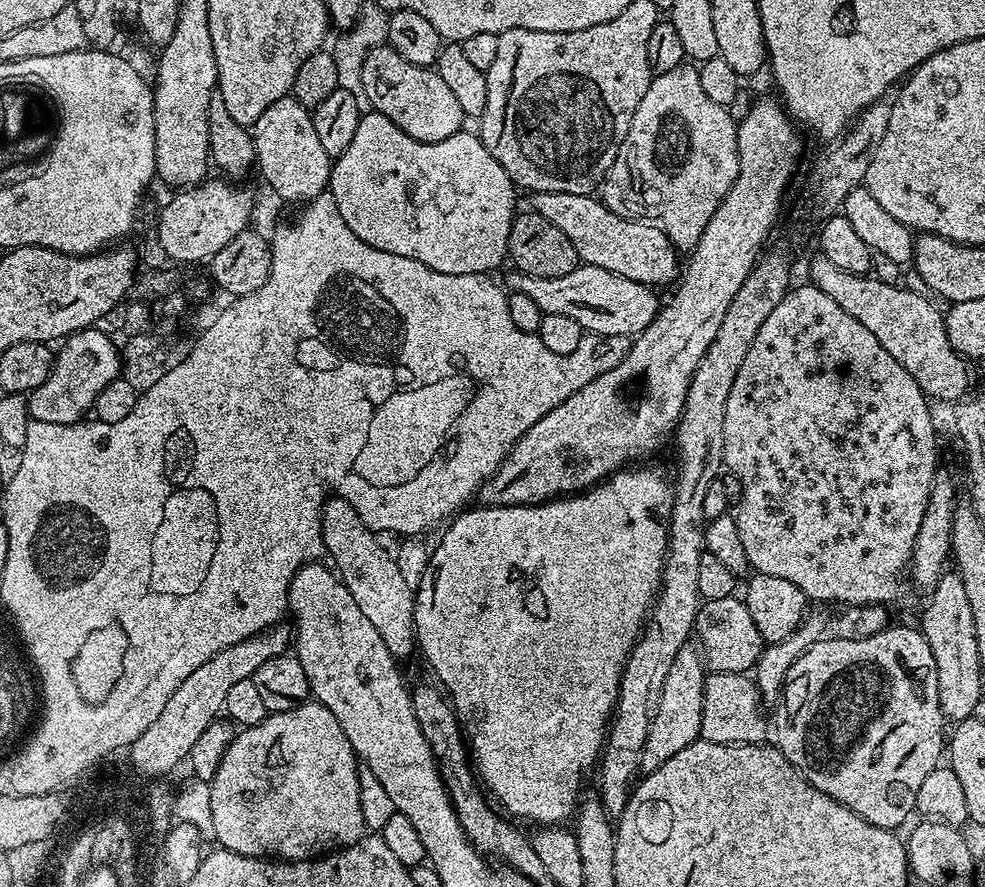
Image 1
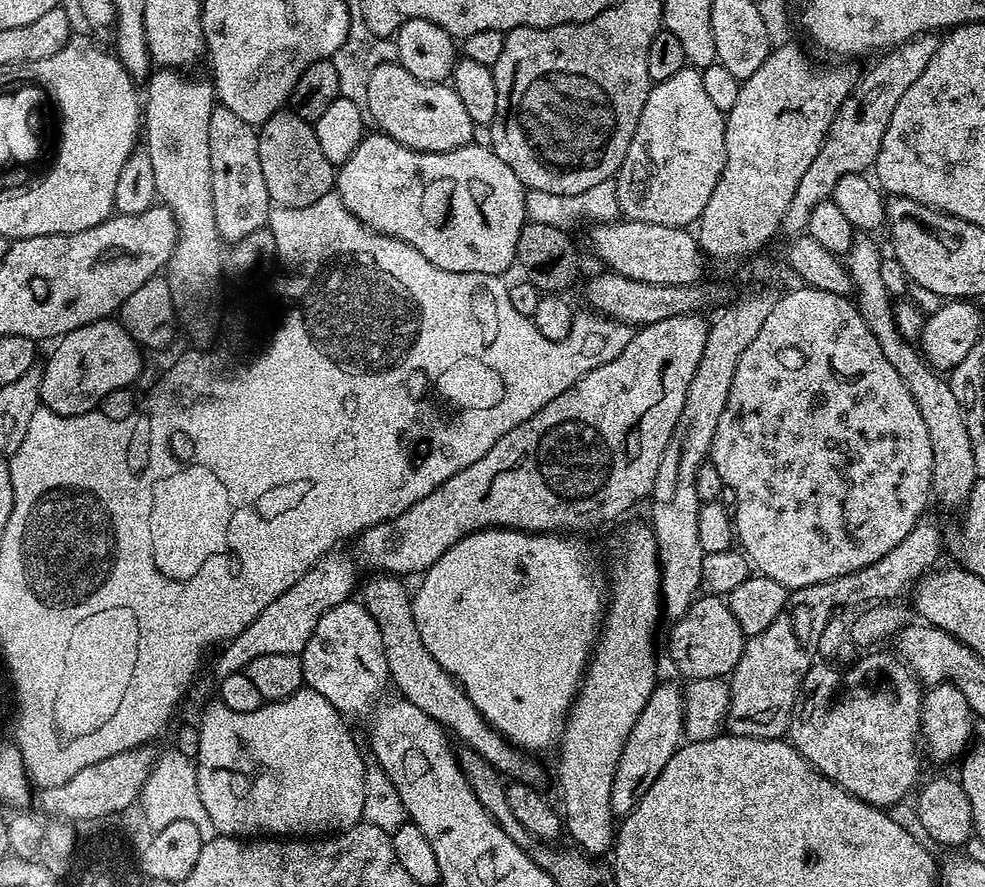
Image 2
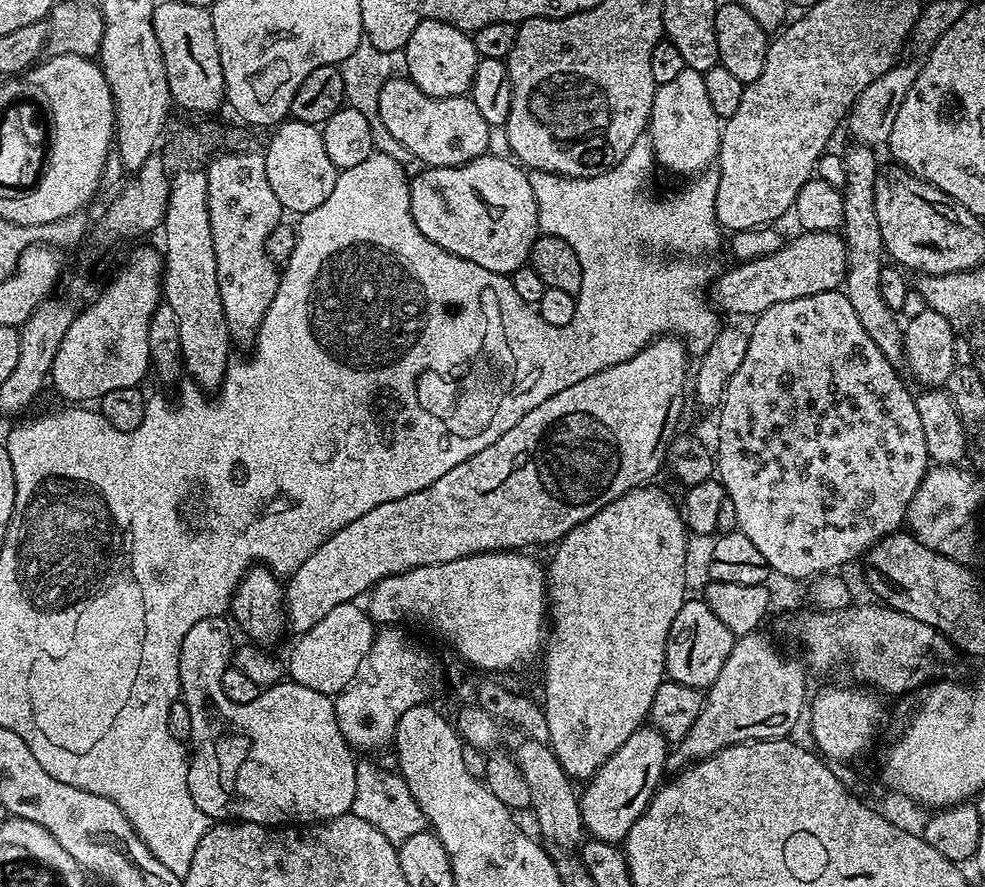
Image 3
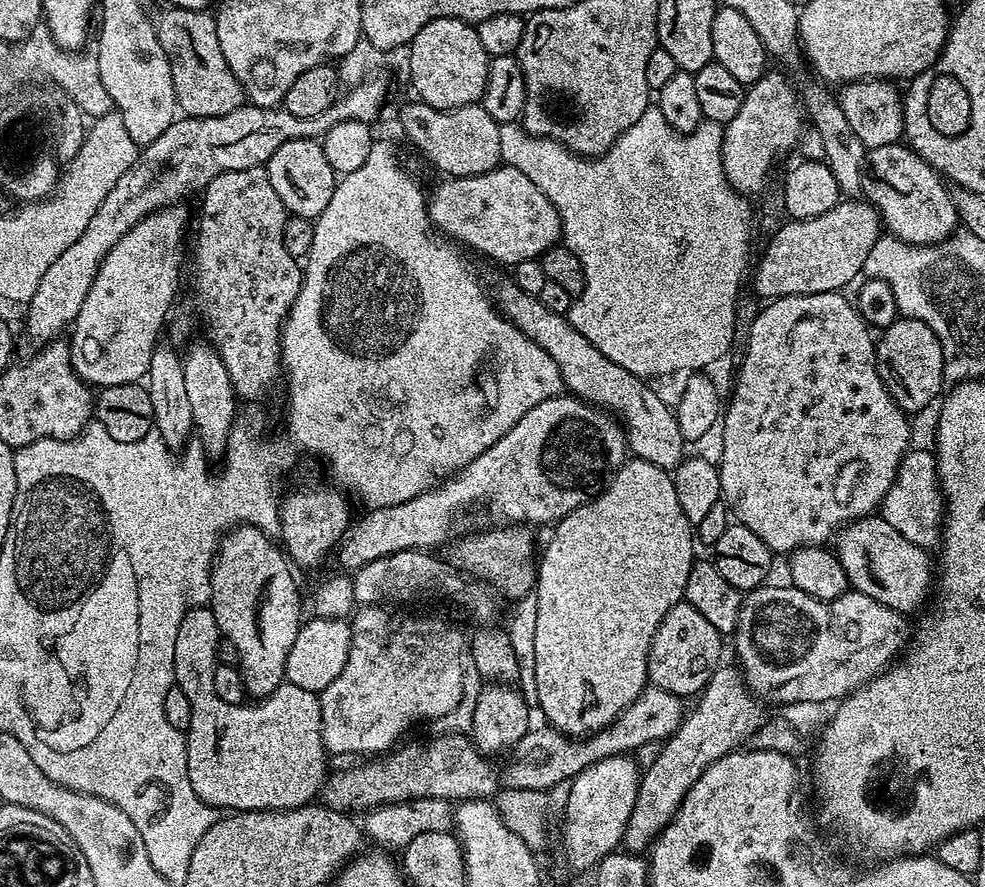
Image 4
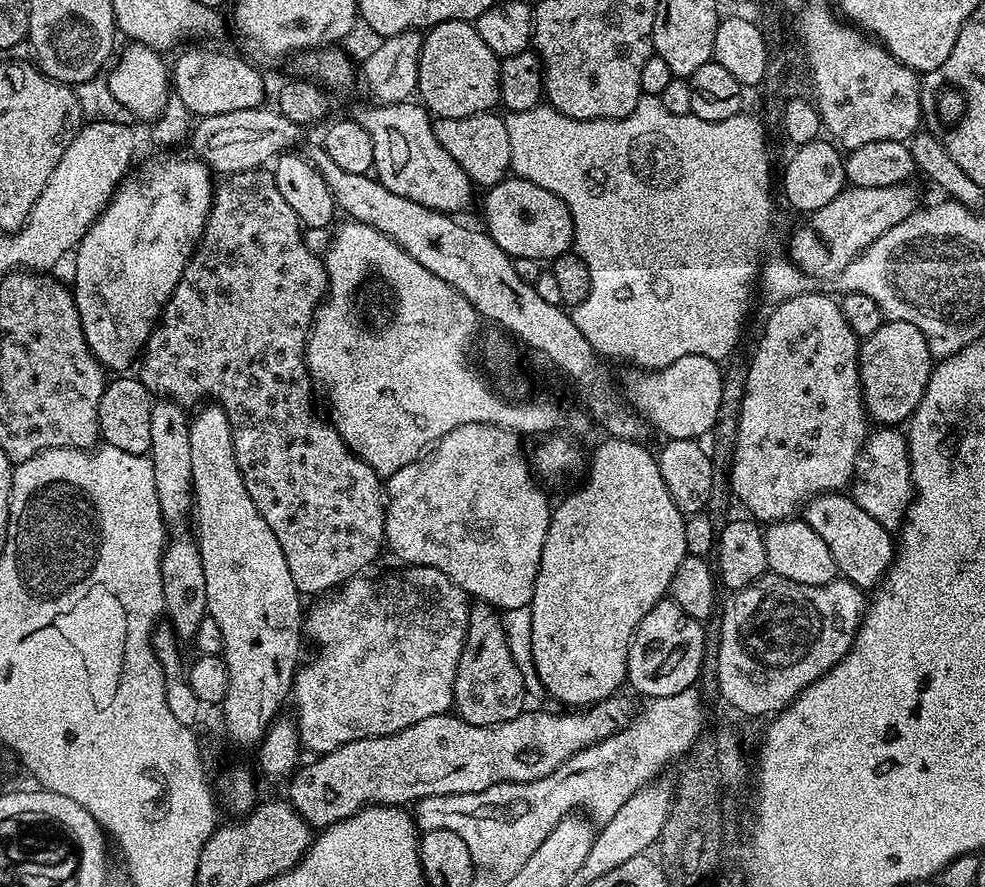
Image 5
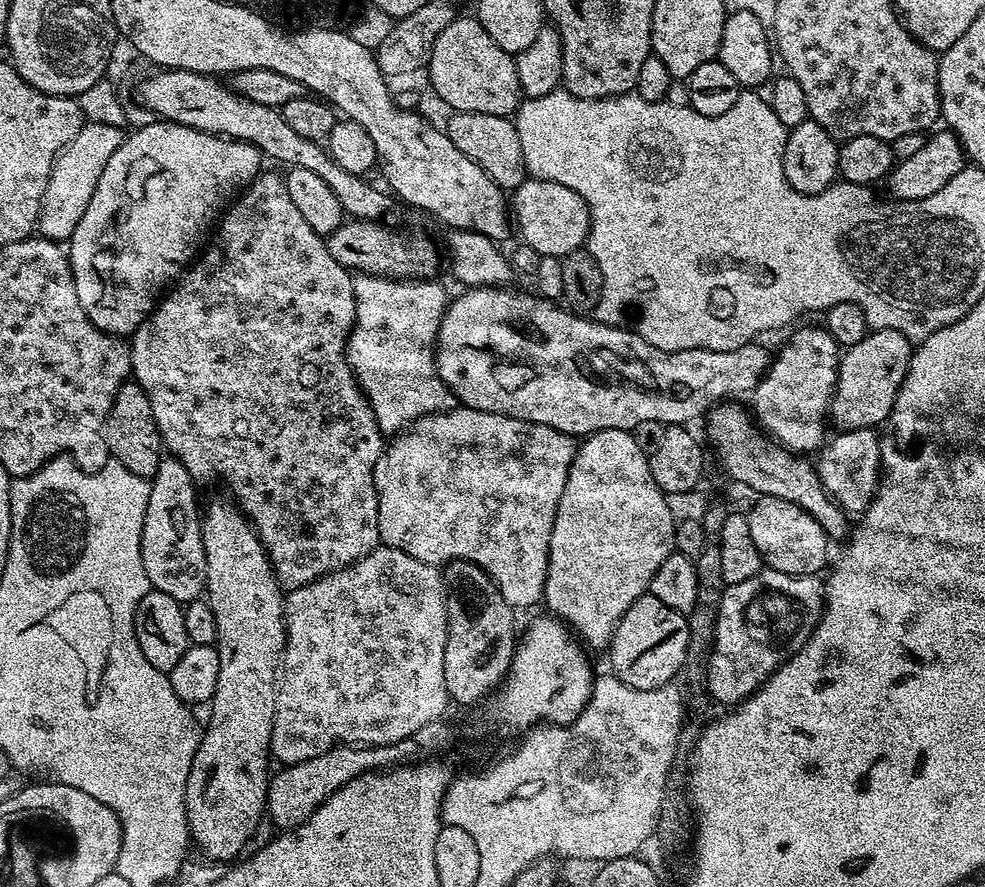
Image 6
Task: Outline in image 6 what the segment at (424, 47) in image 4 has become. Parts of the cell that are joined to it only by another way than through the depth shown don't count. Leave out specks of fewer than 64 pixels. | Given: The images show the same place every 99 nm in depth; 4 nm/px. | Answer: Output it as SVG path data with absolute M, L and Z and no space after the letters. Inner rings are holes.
M457 15L450 26L438 34L426 65L428 80L437 98L449 104L452 112L511 117L522 99L513 53L502 50L502 46L486 34L480 21L468 16Z

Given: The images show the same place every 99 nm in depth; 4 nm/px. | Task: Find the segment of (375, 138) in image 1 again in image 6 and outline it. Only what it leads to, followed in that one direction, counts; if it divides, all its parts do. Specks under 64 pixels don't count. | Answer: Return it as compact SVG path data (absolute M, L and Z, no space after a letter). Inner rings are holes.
M525 178L510 196L510 216L514 221L514 228L520 231L519 239L525 244L534 246L542 256L563 257L571 252L579 252L587 245L588 231L592 225L590 210L586 202L570 186L561 186L558 182L546 182L545 180L533 180Z

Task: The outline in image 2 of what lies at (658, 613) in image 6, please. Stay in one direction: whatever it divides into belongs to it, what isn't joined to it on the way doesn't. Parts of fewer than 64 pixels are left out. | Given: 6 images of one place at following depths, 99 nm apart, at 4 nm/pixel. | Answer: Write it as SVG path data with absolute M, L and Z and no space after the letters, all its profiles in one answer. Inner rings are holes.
M716 594L697 598L686 614L672 626L668 652L678 671L688 680L698 678L724 678L731 674L742 658L745 635L738 618L730 610L727 599Z

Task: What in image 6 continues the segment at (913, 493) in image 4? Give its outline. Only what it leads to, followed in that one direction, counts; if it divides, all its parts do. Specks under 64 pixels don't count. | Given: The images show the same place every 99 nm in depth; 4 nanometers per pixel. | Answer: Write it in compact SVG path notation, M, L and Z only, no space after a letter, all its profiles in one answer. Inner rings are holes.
M876 428L840 430L837 436L819 449L814 467L828 495L849 514L863 513L872 499L882 475L880 467L880 436Z

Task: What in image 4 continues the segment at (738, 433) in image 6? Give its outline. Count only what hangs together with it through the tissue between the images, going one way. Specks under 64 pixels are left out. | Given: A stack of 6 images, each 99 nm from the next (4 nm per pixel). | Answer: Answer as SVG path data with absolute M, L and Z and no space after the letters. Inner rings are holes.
M873 514L845 524L835 537L834 551L855 591L905 614L922 607L927 596L929 599L934 584L933 557L931 560L928 557L931 555L910 542L910 538L902 538L902 534L894 530L883 516Z

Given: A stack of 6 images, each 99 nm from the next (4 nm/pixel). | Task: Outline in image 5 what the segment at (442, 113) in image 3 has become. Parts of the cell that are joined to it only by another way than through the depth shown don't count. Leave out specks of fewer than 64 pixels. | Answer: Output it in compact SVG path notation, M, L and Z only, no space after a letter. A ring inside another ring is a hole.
M495 111L479 112L466 118L437 119L434 124L436 137L442 150L446 150L446 154L450 154L450 158L454 158L454 162L458 162L462 170L466 170L473 185L480 187L481 184L481 189L484 190L505 180L512 166L510 137L506 135L504 116L496 115Z

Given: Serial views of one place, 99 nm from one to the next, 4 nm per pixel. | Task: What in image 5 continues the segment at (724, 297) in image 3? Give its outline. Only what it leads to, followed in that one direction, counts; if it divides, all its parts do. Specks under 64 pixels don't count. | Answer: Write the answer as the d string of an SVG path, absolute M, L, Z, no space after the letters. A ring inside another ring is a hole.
M905 182L894 186L858 186L857 188L845 186L836 195L834 202L826 202L822 210L811 213L805 219L808 221L793 234L792 241L788 244L789 254L787 253L791 263L795 264L797 269L808 278L811 276L839 277L840 272L846 270L846 266L850 266L850 262L854 262L854 258L861 256L878 237L886 234L890 226L898 226L898 222L910 218L910 214L914 214L917 208L921 207L920 192L914 185L915 183Z

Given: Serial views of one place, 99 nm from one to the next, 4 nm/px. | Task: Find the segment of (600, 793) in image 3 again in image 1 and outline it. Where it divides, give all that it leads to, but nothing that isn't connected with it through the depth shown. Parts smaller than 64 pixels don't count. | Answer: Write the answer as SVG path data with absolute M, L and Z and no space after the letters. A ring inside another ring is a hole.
M692 642L684 644L682 650L678 650L678 658L674 658L674 663L670 665L670 671L666 673L666 683L662 685L662 698L646 734L646 746L642 750L640 762L640 767L645 773L658 770L658 766L662 766L662 762L669 758L674 758L678 750L686 750L686 746L701 739L705 675L706 665L699 647Z

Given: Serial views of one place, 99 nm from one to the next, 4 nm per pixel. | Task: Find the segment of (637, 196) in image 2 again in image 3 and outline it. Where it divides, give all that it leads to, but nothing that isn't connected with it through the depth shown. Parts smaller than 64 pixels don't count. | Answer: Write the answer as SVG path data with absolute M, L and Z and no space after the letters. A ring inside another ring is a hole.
M684 68L671 82L659 85L654 94L654 106L646 129L652 154L661 169L676 176L692 178L703 173L708 163L720 154L720 129L722 117L714 114L714 106L706 95L704 74Z

